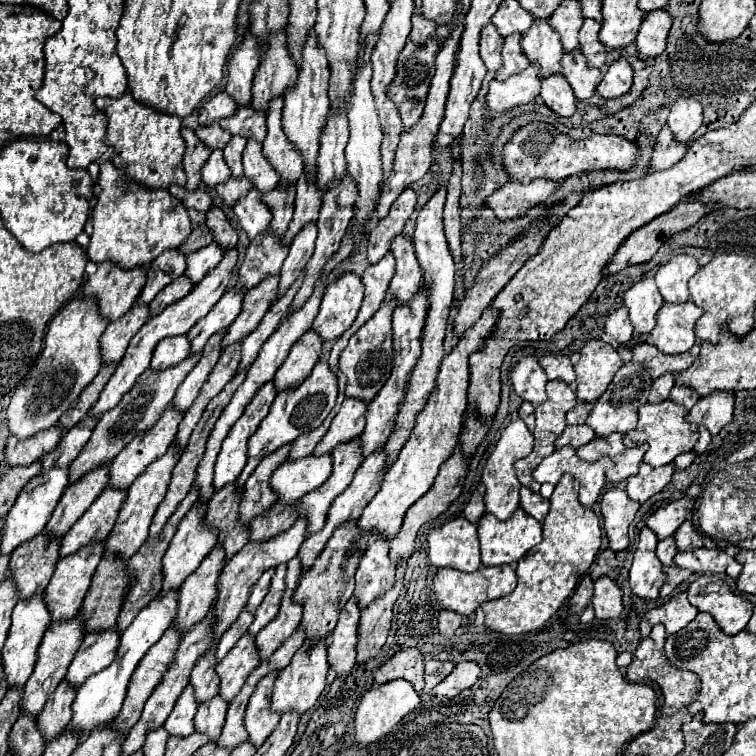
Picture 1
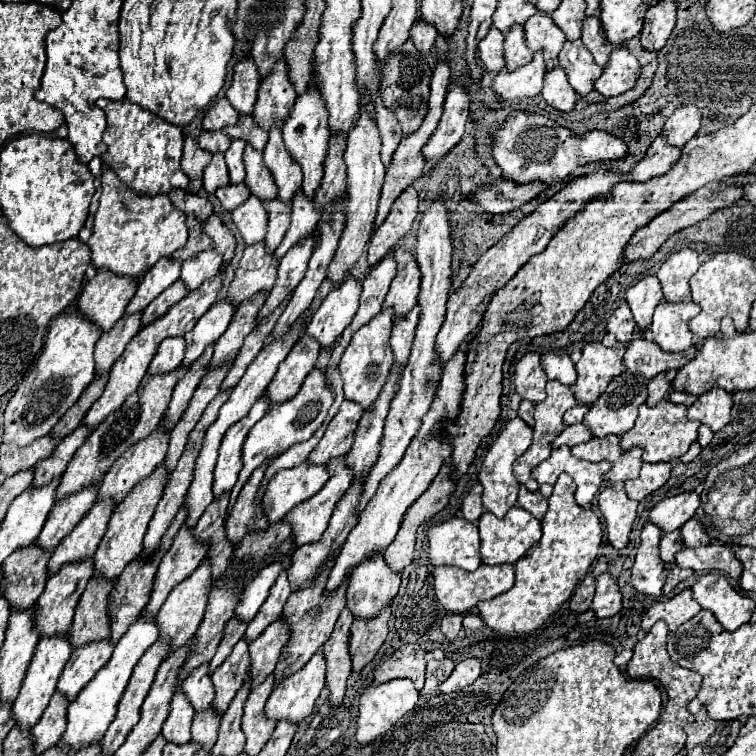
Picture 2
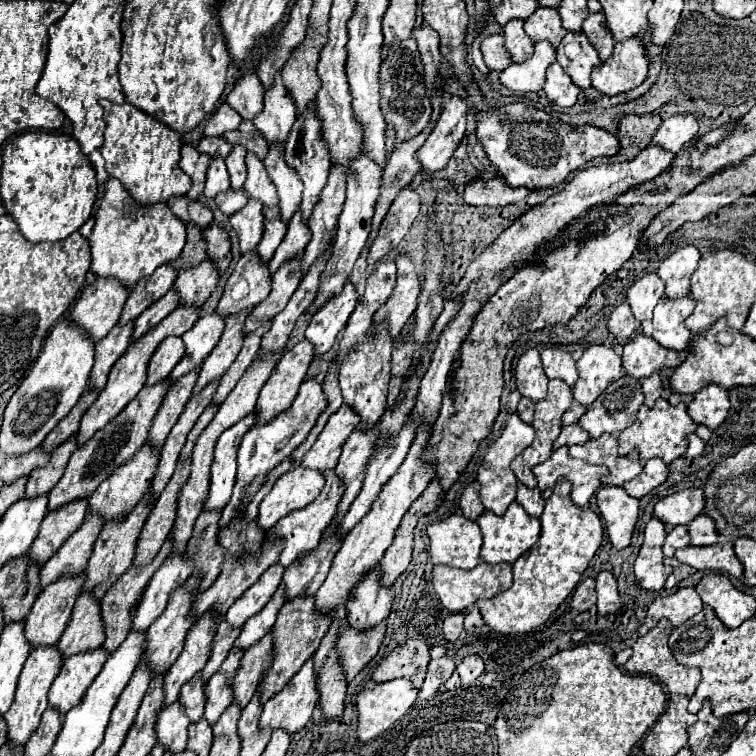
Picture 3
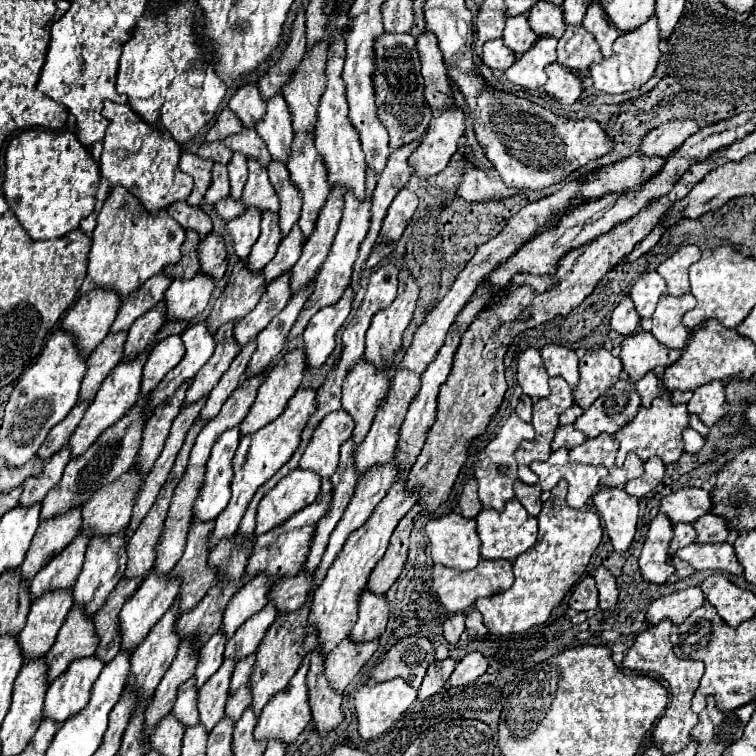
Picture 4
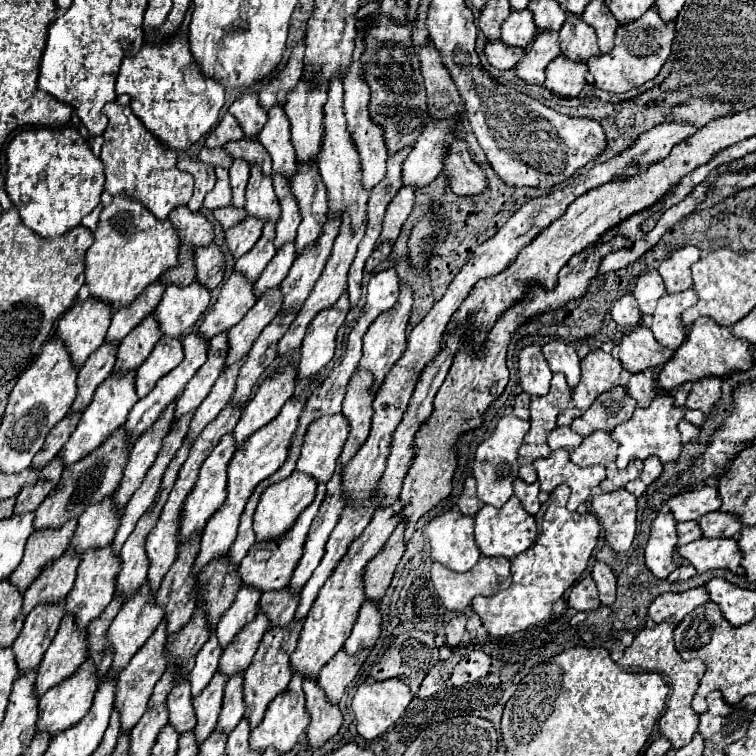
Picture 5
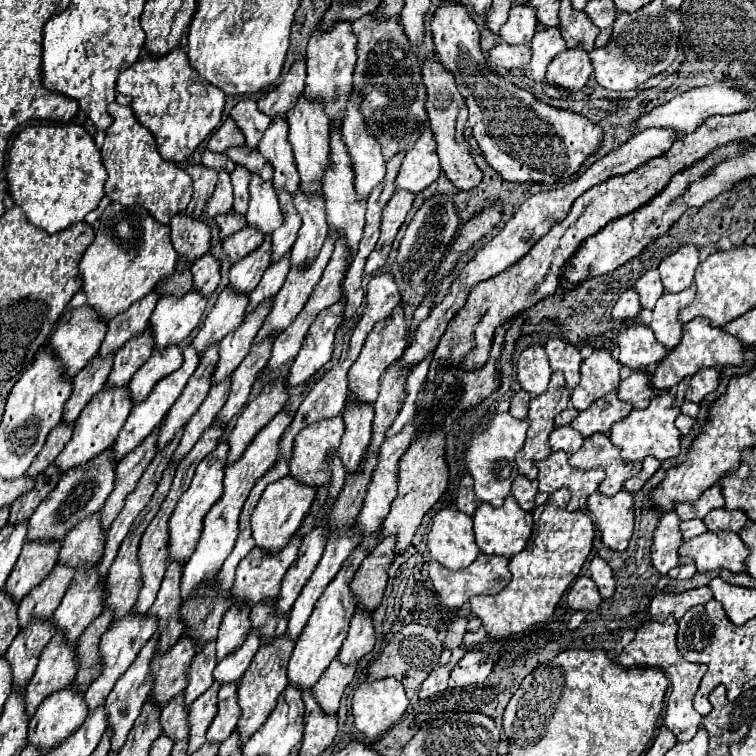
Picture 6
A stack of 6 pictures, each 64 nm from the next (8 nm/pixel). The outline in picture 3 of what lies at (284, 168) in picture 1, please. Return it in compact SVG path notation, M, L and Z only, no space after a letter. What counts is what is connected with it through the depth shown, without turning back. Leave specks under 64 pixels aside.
M276 144L268 148L264 166L266 166L274 186L278 188L278 198L280 198L278 206L282 210L282 220L288 222L292 218L296 206L302 200L300 176L296 176L296 172L292 172L292 168L288 168L288 164L284 160L284 148L276 148Z

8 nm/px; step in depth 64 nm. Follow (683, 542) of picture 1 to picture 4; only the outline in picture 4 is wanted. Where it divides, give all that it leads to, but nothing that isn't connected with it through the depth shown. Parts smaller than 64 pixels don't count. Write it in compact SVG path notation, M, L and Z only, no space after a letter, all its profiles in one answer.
M710 512L700 516L692 526L696 530L696 542L724 542L728 536L726 522Z

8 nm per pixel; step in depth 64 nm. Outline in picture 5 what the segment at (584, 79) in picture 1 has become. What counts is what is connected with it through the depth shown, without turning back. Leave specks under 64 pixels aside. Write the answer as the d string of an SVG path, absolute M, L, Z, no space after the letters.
M568 14L560 30L560 50L564 58L580 62L586 62L592 56L600 56L594 28L584 24L582 18Z

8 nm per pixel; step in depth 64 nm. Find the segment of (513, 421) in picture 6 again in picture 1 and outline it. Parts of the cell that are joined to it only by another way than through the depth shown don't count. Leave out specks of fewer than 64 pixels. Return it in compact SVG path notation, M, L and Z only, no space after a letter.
M520 418L506 426L506 430L502 432L492 456L486 462L484 474L482 474L482 482L486 486L484 502L486 502L486 512L488 514L494 514L500 520L508 520L518 510L518 506L520 506L520 502L518 502L520 482L518 482L516 474L514 474L514 462L520 460L520 458L526 458L532 452L532 446L534 446L532 432L526 428L526 424Z

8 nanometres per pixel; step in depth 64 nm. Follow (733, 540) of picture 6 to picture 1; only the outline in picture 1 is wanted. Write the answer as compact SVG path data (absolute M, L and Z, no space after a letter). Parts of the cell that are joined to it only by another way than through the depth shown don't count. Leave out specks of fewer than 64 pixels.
M696 548L690 552L678 552L674 556L674 564L678 568L688 568L696 574L726 574L730 578L738 578L742 566L718 548Z

